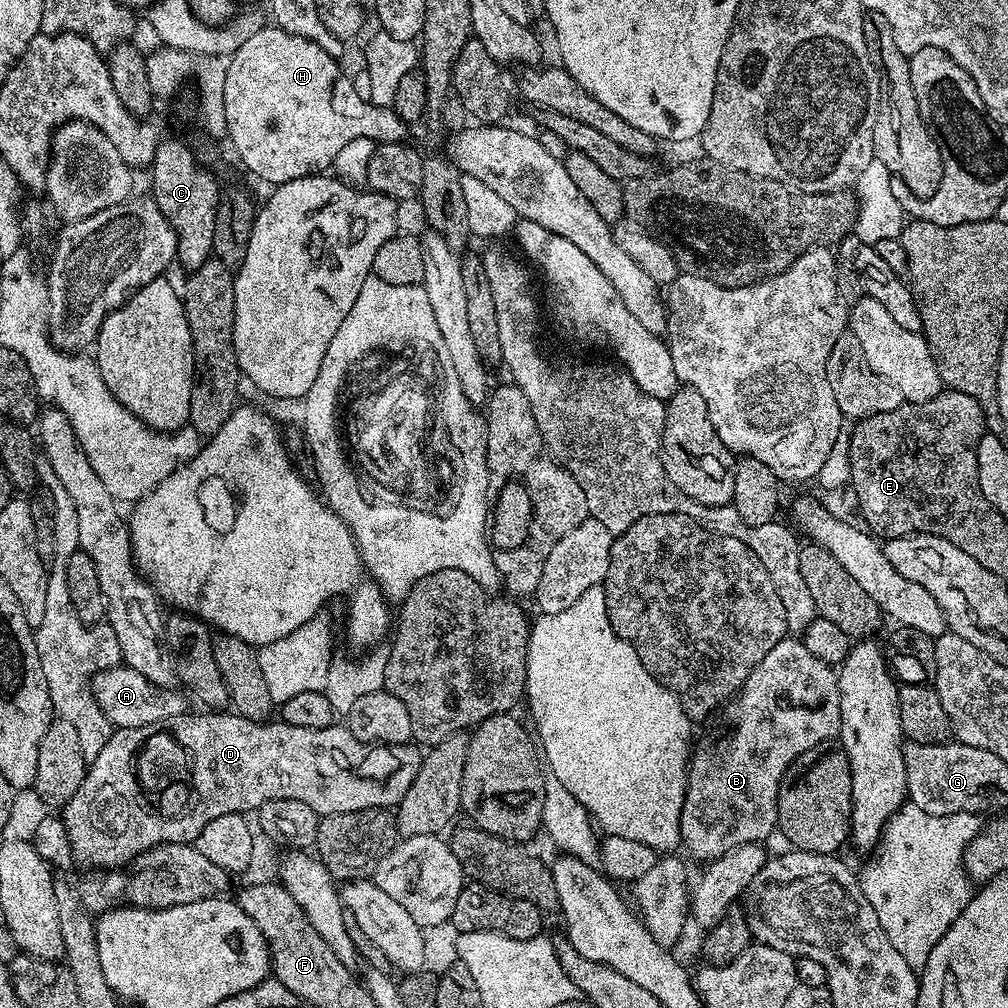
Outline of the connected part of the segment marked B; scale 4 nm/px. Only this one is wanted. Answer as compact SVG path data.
M785 638L770 650L770 654L766 654L766 658L762 658L762 662L758 662L758 666L754 666L732 706L732 733L728 736L728 748L711 752L708 748L697 747L688 766L680 843L683 851L703 862L716 860L743 844L767 841L767 836L777 831L778 790L786 770L806 750L829 743L839 733L840 682L833 665L810 654L803 639Z

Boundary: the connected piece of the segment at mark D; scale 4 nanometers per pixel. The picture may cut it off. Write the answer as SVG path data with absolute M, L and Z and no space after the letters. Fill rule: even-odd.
M208 710L204 714L205 716L191 716L191 714L175 716L162 722L150 722L150 726L116 728L106 746L102 746L102 750L98 750L98 754L91 757L77 793L62 809L62 819L72 847L72 859L77 865L81 864L84 870L123 869L139 861L145 852L158 847L159 844L192 844L198 838L198 834L206 830L206 822L214 822L214 818L222 818L222 814L252 814L262 806L262 802L270 802L274 798L294 798L298 802L306 802L306 806L310 806L310 810L317 812L320 817L367 808L392 810L402 802L406 790L410 790L410 782L414 782L420 769L422 752L412 742L389 745L363 744L358 738L354 738L354 734L350 734L347 726L306 730L306 726L290 726L283 722L272 724L273 722L251 721L250 718L239 716L232 710Z

